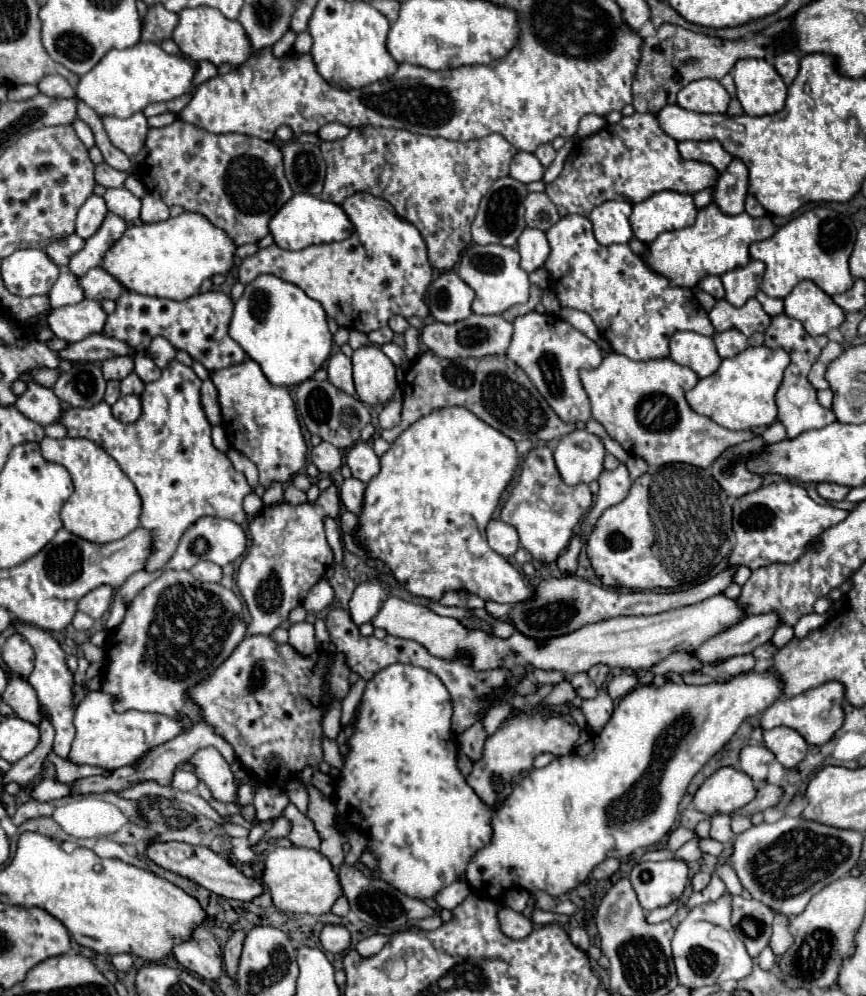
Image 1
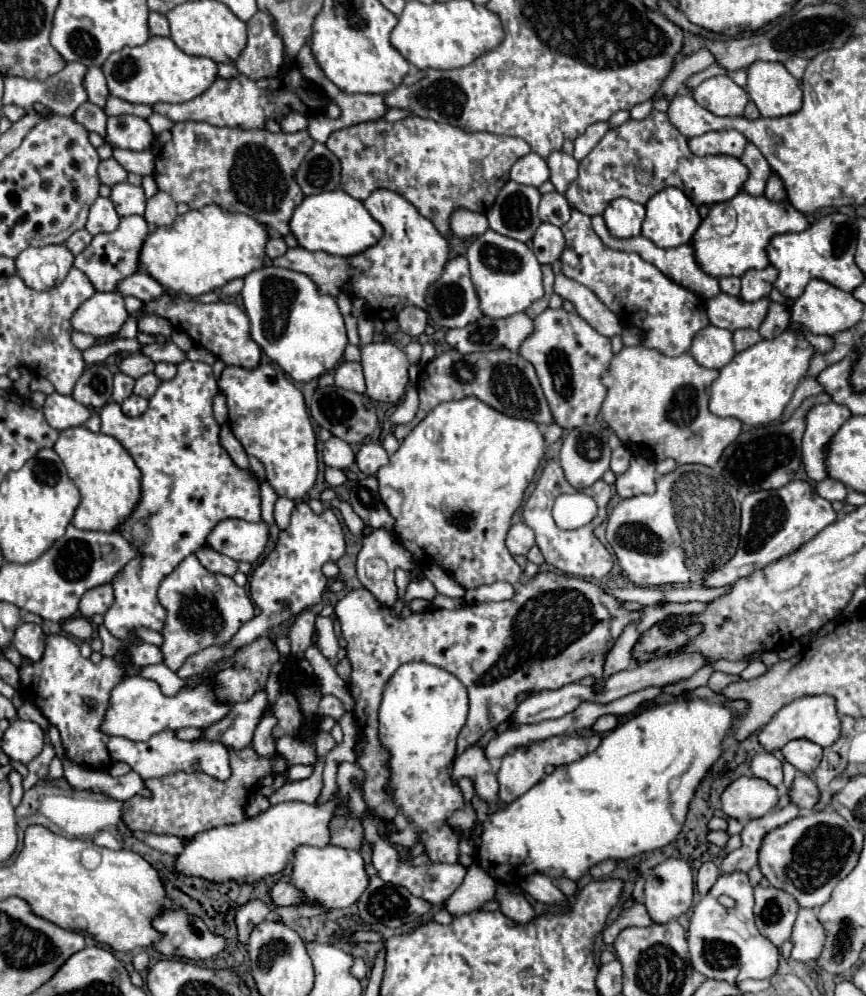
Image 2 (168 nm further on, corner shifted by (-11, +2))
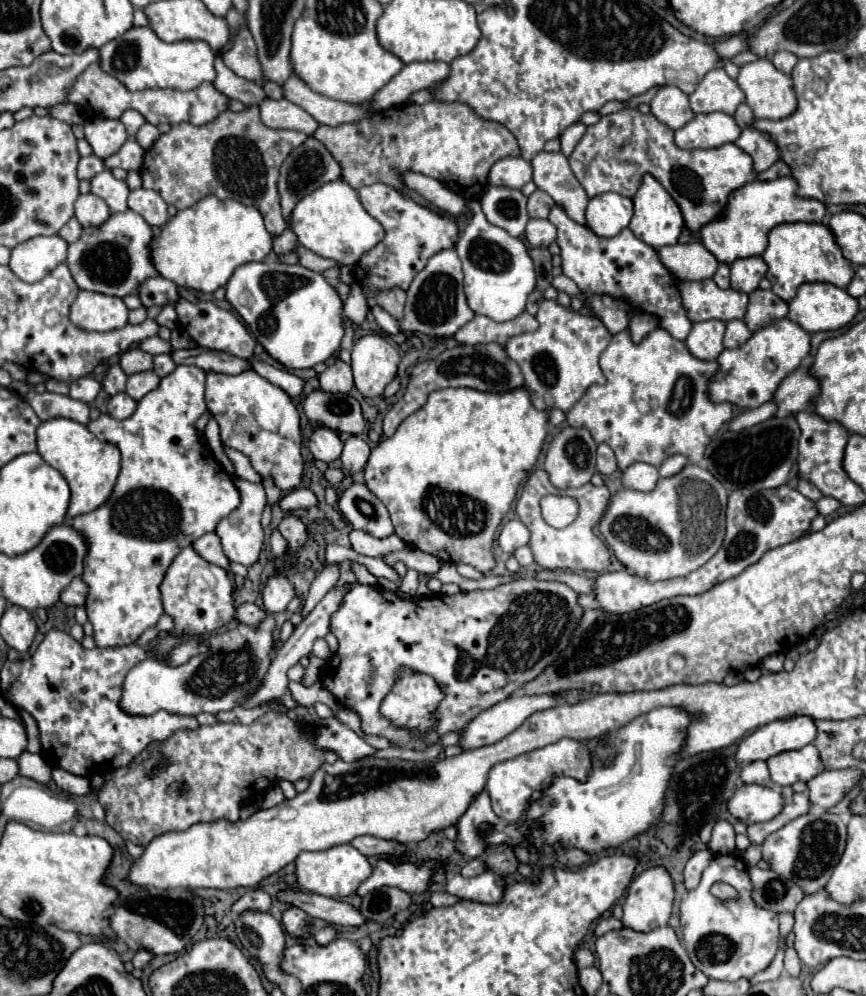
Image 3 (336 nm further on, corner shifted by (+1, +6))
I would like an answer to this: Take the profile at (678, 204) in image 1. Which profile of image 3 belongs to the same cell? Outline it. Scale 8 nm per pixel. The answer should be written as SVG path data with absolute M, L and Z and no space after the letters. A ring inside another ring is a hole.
M646 174L642 178L642 184L638 188L638 192L632 198L634 202L634 216L630 220L630 230L648 246L652 248L662 248L662 246L672 246L678 242L680 234L682 234L682 226L684 226L684 218L680 214L678 204L672 200L672 196L662 188L662 184L652 178L650 174Z

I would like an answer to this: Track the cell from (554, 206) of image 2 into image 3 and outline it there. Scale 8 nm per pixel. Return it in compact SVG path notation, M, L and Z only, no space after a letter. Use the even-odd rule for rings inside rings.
M536 190L528 198L528 216L530 218L548 218L552 206L554 206L554 200L546 192Z

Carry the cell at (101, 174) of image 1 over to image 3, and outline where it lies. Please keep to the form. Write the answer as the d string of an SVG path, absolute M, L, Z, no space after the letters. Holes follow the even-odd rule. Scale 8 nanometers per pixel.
M86 156L86 158L80 158L78 162L78 178L80 180L90 180L92 176L96 176L98 172L102 172L106 166L100 158L96 156Z

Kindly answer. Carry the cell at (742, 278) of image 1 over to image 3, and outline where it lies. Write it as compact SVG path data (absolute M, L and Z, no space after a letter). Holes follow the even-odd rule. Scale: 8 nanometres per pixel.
M750 256L750 258L740 258L732 262L732 288L750 294L752 290L758 288L760 280L766 276L766 262L762 256Z

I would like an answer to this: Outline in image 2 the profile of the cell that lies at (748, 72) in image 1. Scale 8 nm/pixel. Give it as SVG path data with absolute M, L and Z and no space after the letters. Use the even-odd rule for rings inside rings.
M754 62L748 68L748 84L746 92L752 98L752 102L758 106L762 116L788 116L802 106L802 86L800 80L796 80L780 62Z

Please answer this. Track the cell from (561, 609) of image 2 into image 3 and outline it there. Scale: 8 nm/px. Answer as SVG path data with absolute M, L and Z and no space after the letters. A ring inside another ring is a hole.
M520 578L492 590L458 592L453 596L435 595L426 598L400 598L396 592L388 592L380 586L354 584L344 596L342 606L332 614L330 632L338 638L338 650L330 656L322 668L320 682L334 694L340 706L360 714L362 730L374 736L386 736L402 748L424 750L424 744L436 744L442 734L462 730L482 710L498 702L498 690L510 686L522 686L534 680L558 654L566 648L572 630L582 618L576 592L560 582L542 582L536 578ZM402 668L428 674L444 690L444 700L436 708L436 726L428 734L414 736L404 726L392 726L388 718L380 714L380 702L394 686L396 674Z

